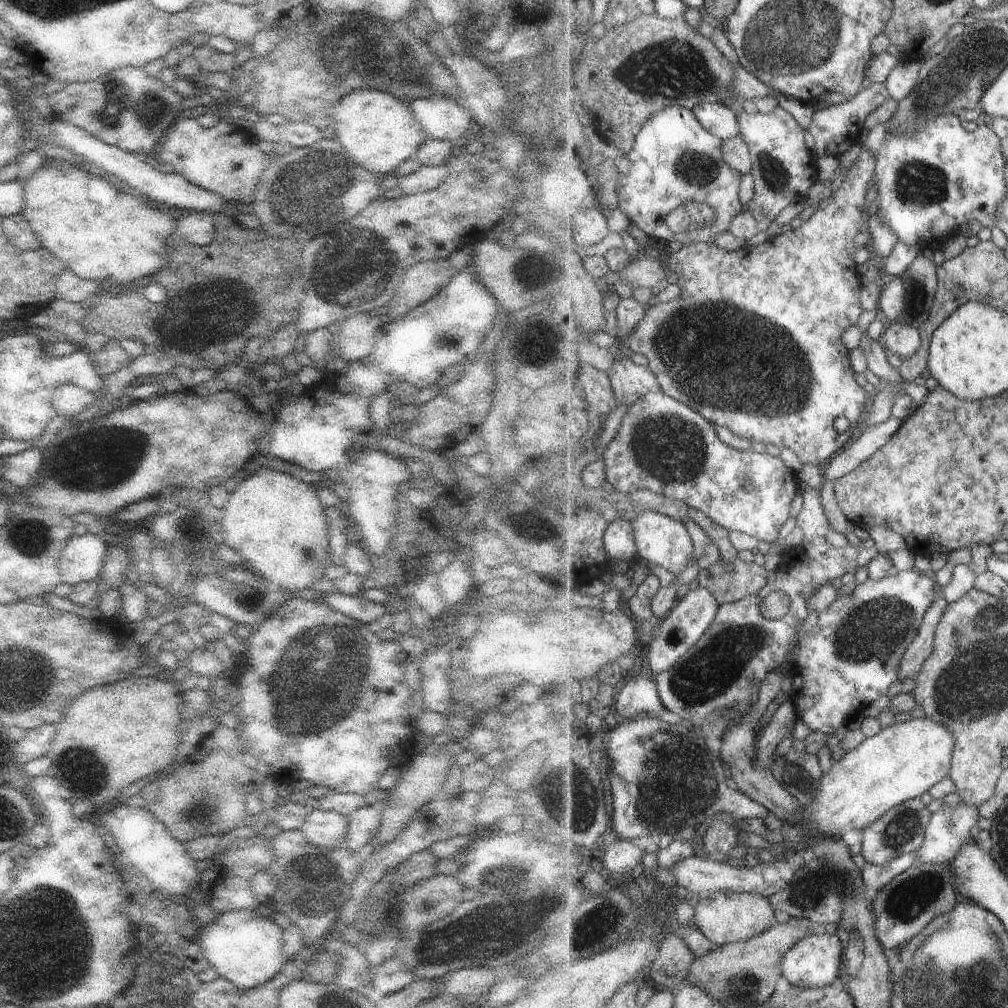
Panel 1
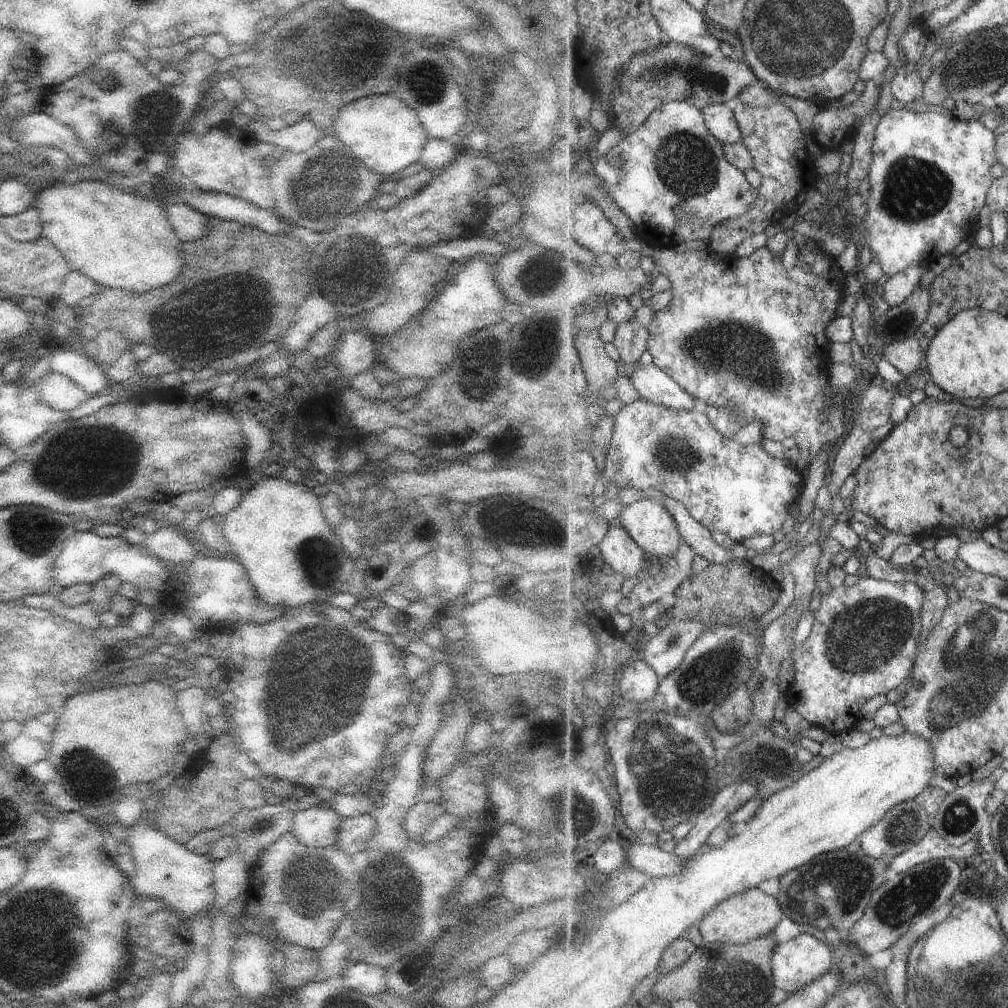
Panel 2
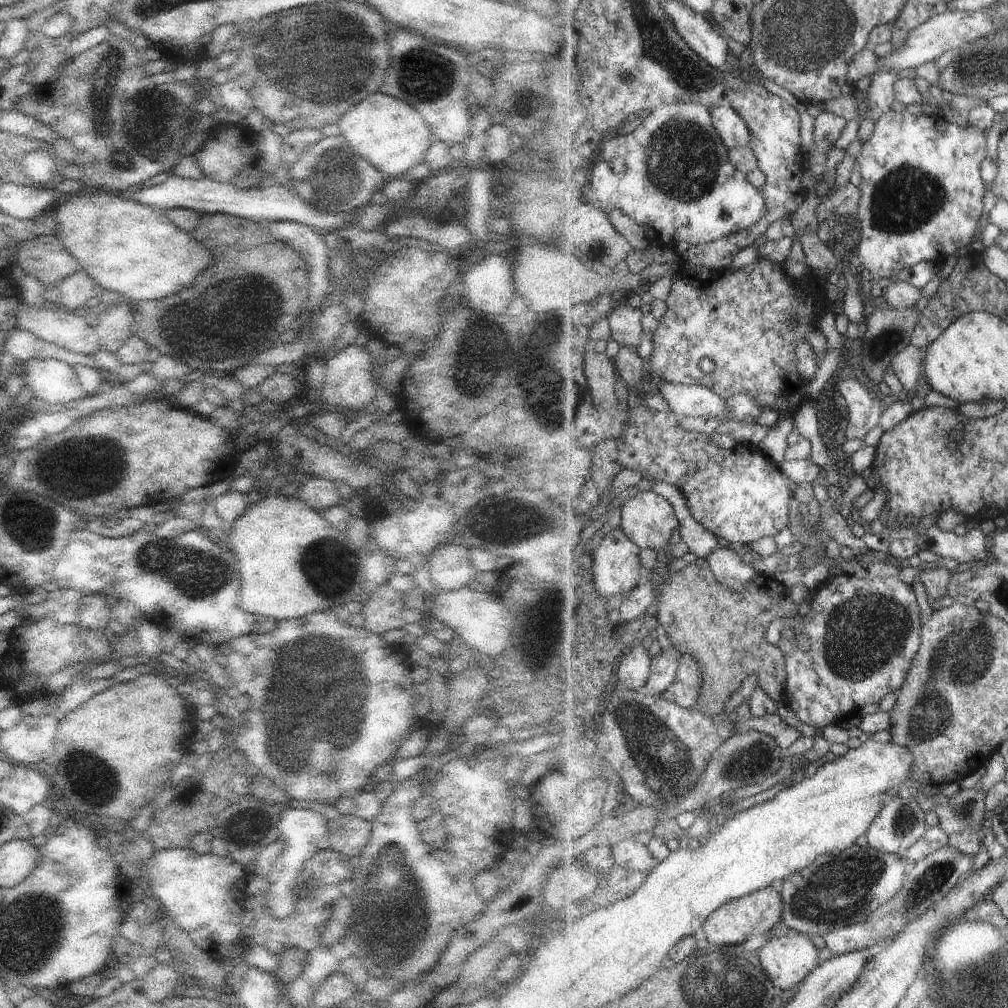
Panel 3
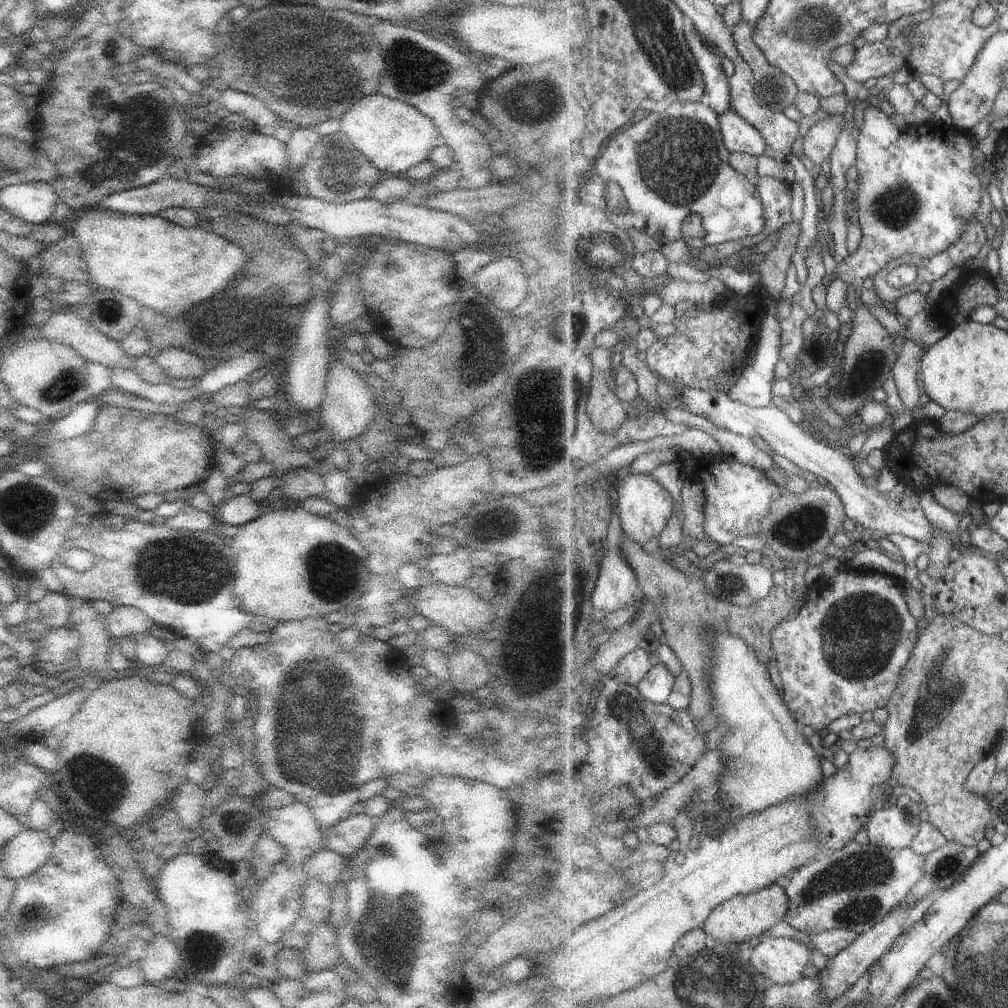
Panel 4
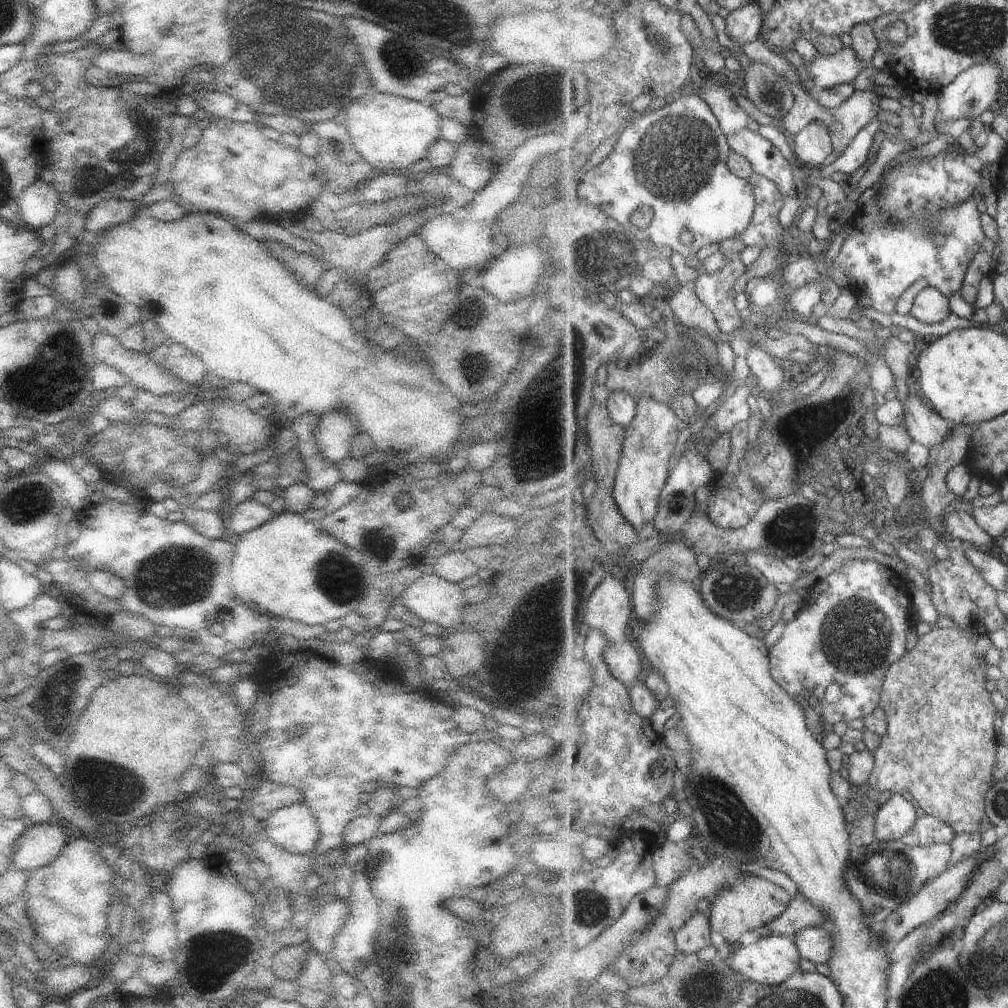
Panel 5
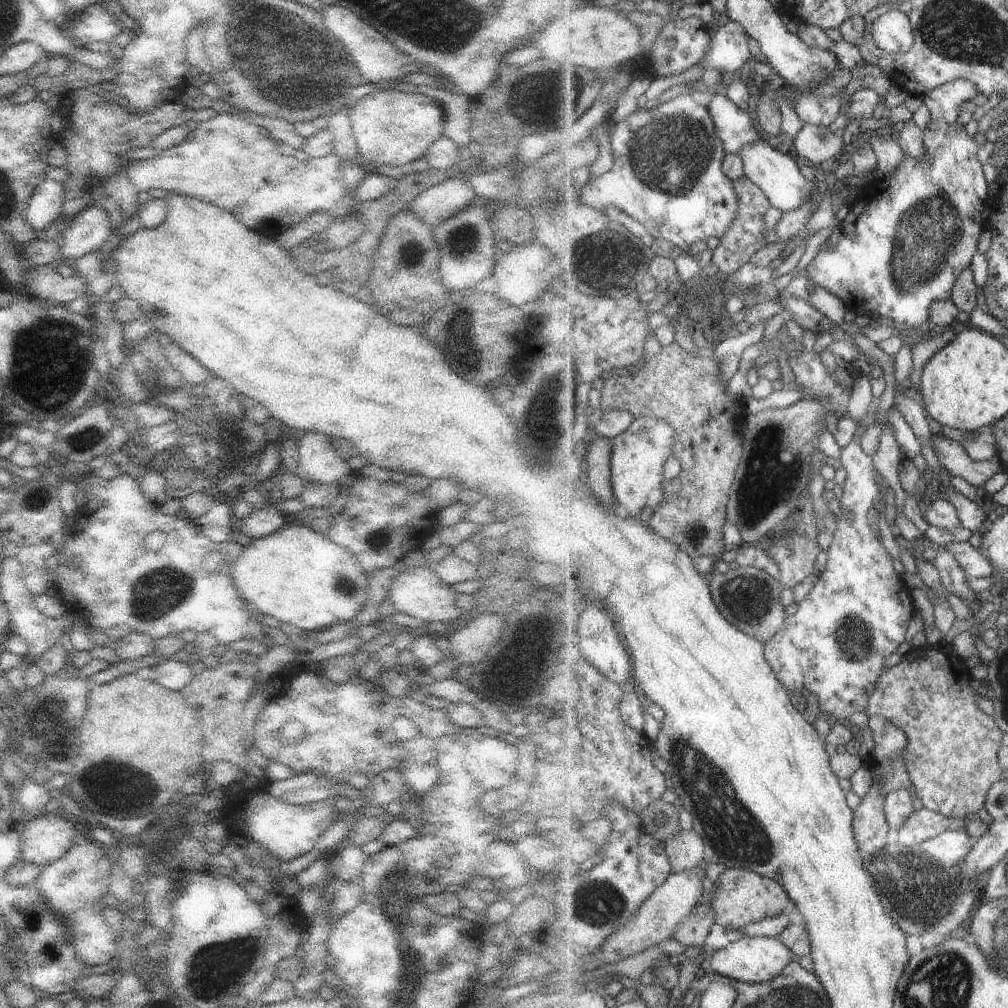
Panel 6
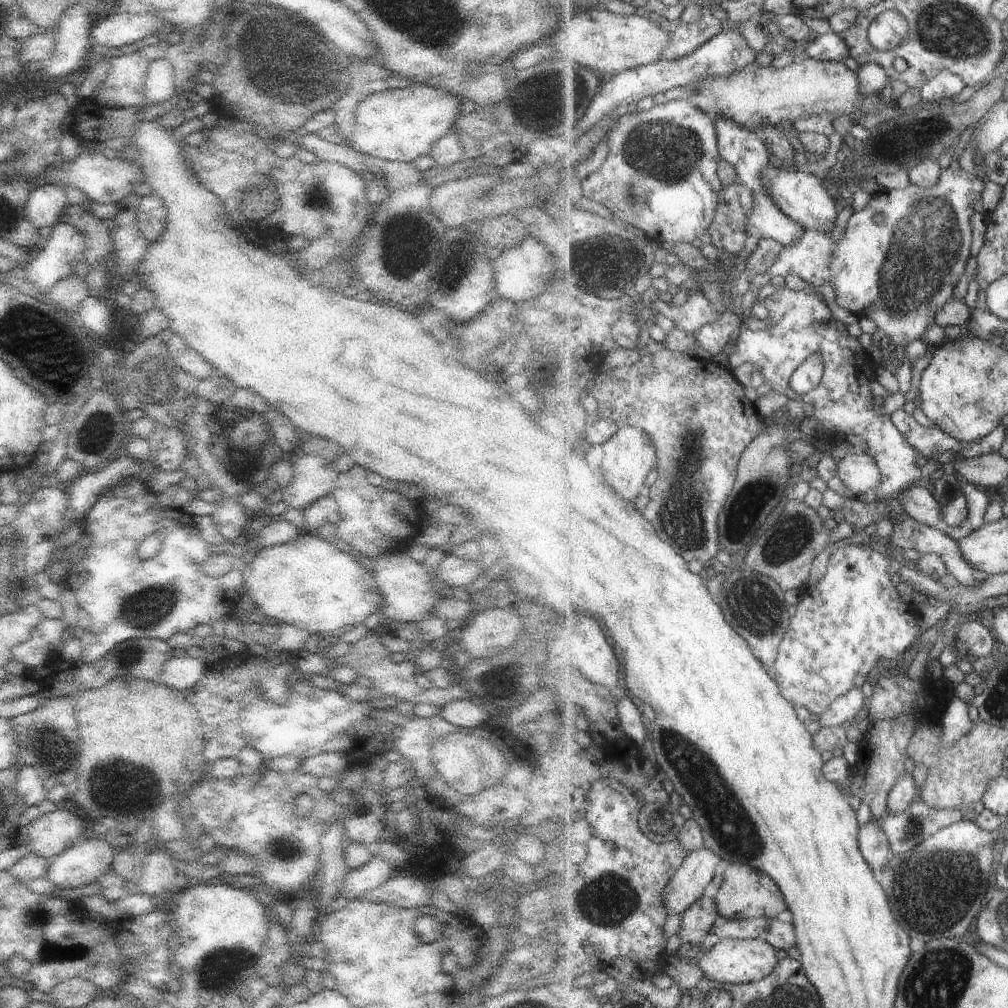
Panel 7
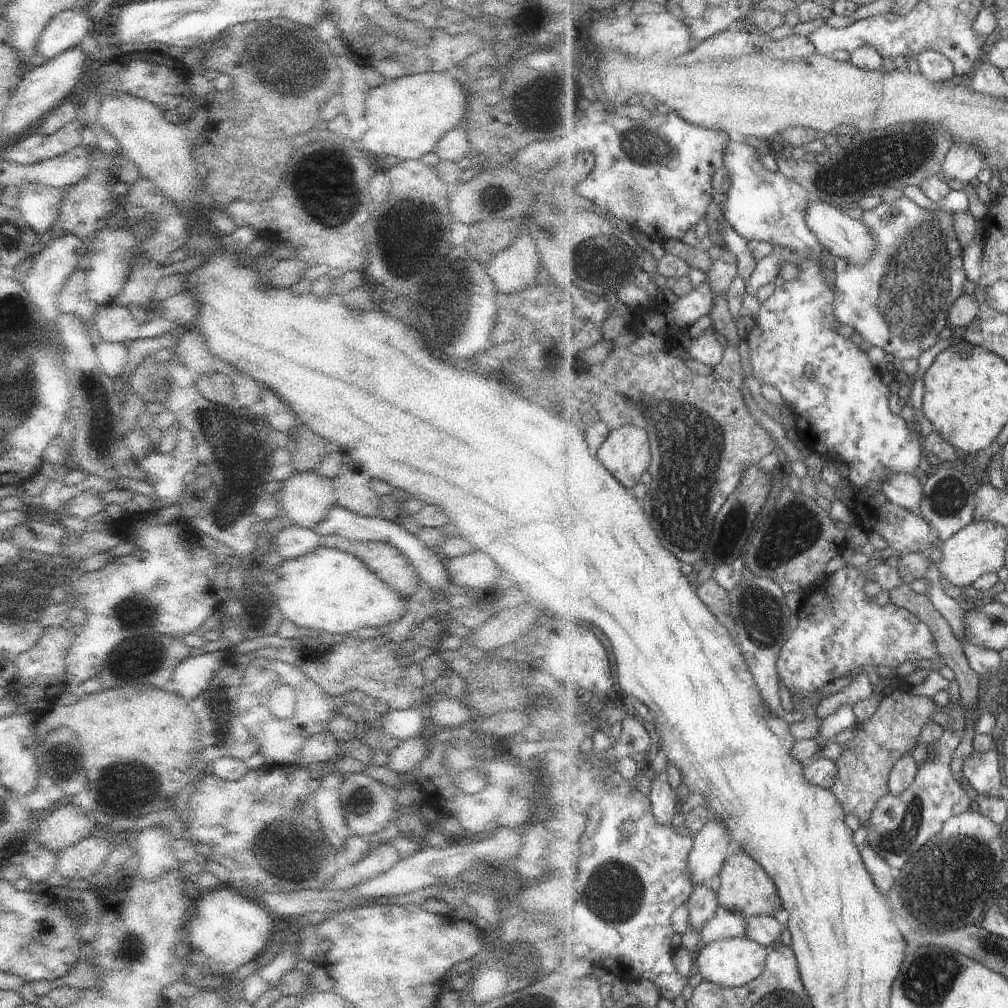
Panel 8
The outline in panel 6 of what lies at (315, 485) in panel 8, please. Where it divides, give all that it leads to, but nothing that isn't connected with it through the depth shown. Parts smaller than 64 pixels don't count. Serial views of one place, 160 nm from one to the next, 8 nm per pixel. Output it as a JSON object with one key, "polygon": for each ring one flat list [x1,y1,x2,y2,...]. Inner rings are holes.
{"polygon":[[309,431,297,441,298,468,304,482,327,484,340,481,351,472,346,460,330,443,330,438,325,433]]}

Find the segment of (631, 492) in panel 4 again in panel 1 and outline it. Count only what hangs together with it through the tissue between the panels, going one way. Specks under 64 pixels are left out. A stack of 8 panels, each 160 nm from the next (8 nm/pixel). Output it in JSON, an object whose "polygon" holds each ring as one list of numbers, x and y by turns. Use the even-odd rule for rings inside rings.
{"polygon":[[649,510,637,513,630,521,633,526,639,557,644,558,648,563,670,571,675,576,692,565,693,550,696,550,695,542,684,522]]}

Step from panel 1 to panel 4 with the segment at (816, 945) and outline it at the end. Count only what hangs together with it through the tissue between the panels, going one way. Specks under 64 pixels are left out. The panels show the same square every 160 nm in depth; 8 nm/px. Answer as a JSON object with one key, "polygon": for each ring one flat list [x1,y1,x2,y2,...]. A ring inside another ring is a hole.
{"polygon":[[785,937,761,938,754,946,749,961,775,985,790,985,805,976,813,954,796,939]]}

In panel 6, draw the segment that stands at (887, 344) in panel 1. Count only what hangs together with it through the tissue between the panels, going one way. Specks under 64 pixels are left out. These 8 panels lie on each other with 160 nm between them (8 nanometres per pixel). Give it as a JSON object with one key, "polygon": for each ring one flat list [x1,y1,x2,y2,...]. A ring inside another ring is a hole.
{"polygon":[[942,432,932,436,932,448,937,456,940,466,951,477,961,477,969,481,973,486,983,486,993,474,1004,471,1004,466,999,456,976,461,972,459,961,441,955,441,943,435]]}

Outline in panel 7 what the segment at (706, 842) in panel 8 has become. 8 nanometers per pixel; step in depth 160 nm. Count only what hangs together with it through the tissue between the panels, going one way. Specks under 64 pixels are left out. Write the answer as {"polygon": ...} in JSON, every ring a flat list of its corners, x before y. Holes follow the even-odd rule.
{"polygon":[[705,846,689,852,664,890,664,903,669,915,682,915,703,896,705,888,715,878,715,868,721,859,719,853]]}

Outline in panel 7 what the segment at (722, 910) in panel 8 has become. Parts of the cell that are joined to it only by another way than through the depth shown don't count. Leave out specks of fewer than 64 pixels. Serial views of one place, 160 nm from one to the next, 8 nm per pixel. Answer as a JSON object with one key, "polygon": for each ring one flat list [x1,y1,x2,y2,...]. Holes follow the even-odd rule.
{"polygon":[[719,916,712,931,722,939,759,939,770,927,771,919,761,917,758,919,728,919]]}

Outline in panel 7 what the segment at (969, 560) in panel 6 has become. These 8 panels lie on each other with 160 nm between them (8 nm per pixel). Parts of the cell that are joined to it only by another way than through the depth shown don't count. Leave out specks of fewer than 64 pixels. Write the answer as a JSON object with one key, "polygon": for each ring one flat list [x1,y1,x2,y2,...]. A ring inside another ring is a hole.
{"polygon":[[894,496,887,504,893,511,892,514,890,515,889,513,887,517,893,524,893,532,887,540,894,549,903,550,913,548,913,550,923,554,935,553,941,555,941,558,943,558,945,564,948,566,948,572,952,574,959,583,966,587,979,586,979,584,983,584,983,582,990,577,990,574,987,574,987,572,977,570,973,565,969,564,969,561,963,556,958,541,951,538,948,534,945,534,943,527,932,527,915,520,902,507,899,496]]}

